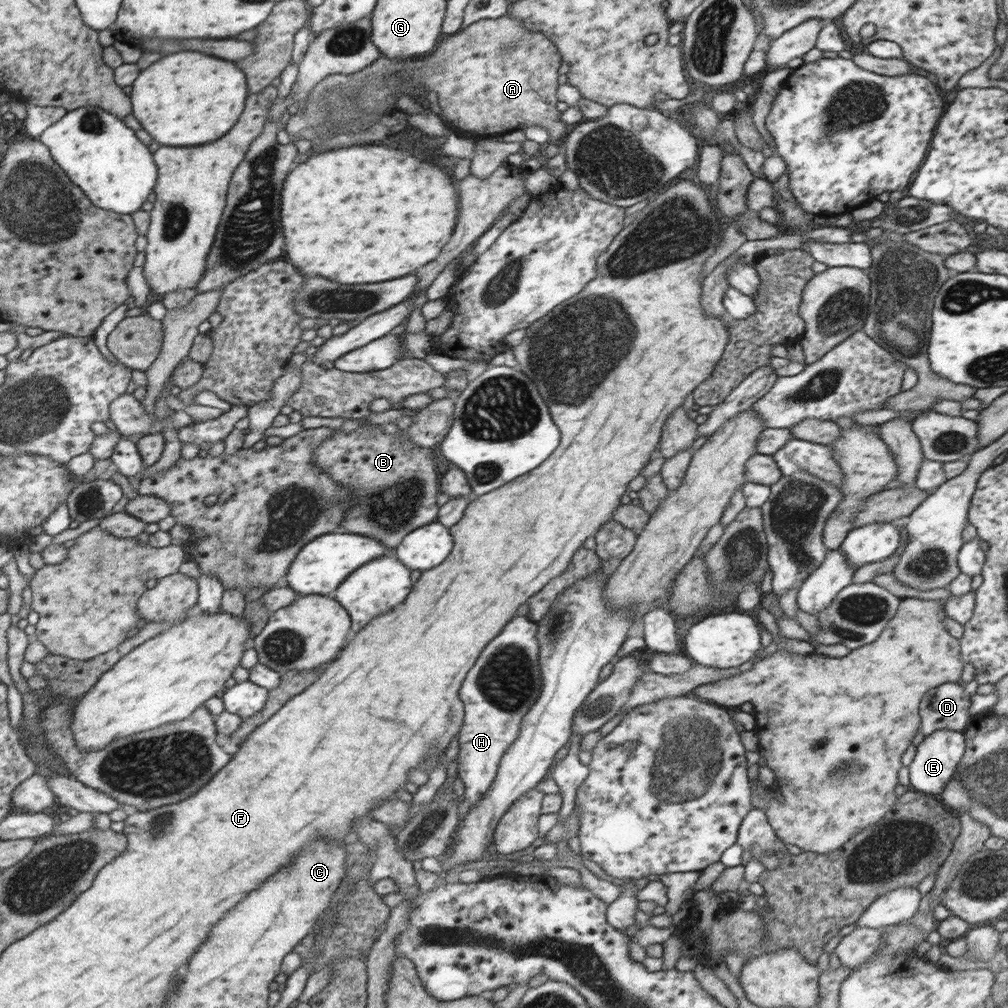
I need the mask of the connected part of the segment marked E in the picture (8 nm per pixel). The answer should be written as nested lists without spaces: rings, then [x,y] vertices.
[[[936,730],[923,740],[915,749],[915,755],[908,765],[908,781],[915,791],[942,796],[945,788],[954,783],[954,776],[961,768],[964,752],[969,750],[969,739],[966,731]]]

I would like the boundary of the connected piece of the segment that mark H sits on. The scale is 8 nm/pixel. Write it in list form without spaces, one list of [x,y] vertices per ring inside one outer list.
[[[523,616],[513,618],[513,624],[509,624],[509,628],[505,628],[505,632],[501,632],[501,636],[497,636],[497,640],[493,640],[493,644],[485,648],[485,652],[481,652],[481,660],[477,660],[477,668],[473,668],[473,672],[465,676],[465,684],[461,684],[461,700],[465,700],[465,728],[461,728],[459,732],[457,755],[454,759],[458,762],[457,777],[462,780],[464,786],[463,798],[469,802],[471,808],[480,803],[483,796],[487,794],[492,780],[499,773],[499,763],[505,752],[518,738],[522,719],[540,696],[542,676],[539,676],[537,652],[540,652],[540,647],[537,638],[533,638],[533,622],[529,622]]]

